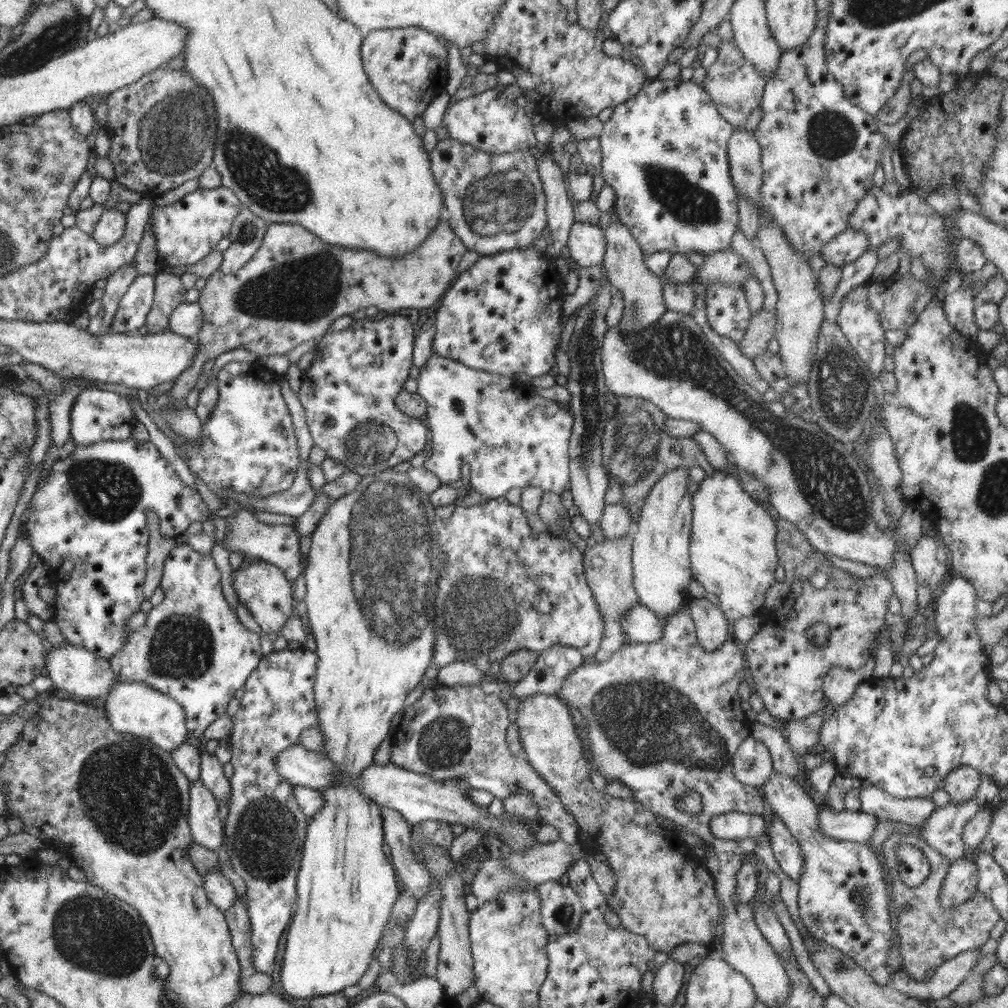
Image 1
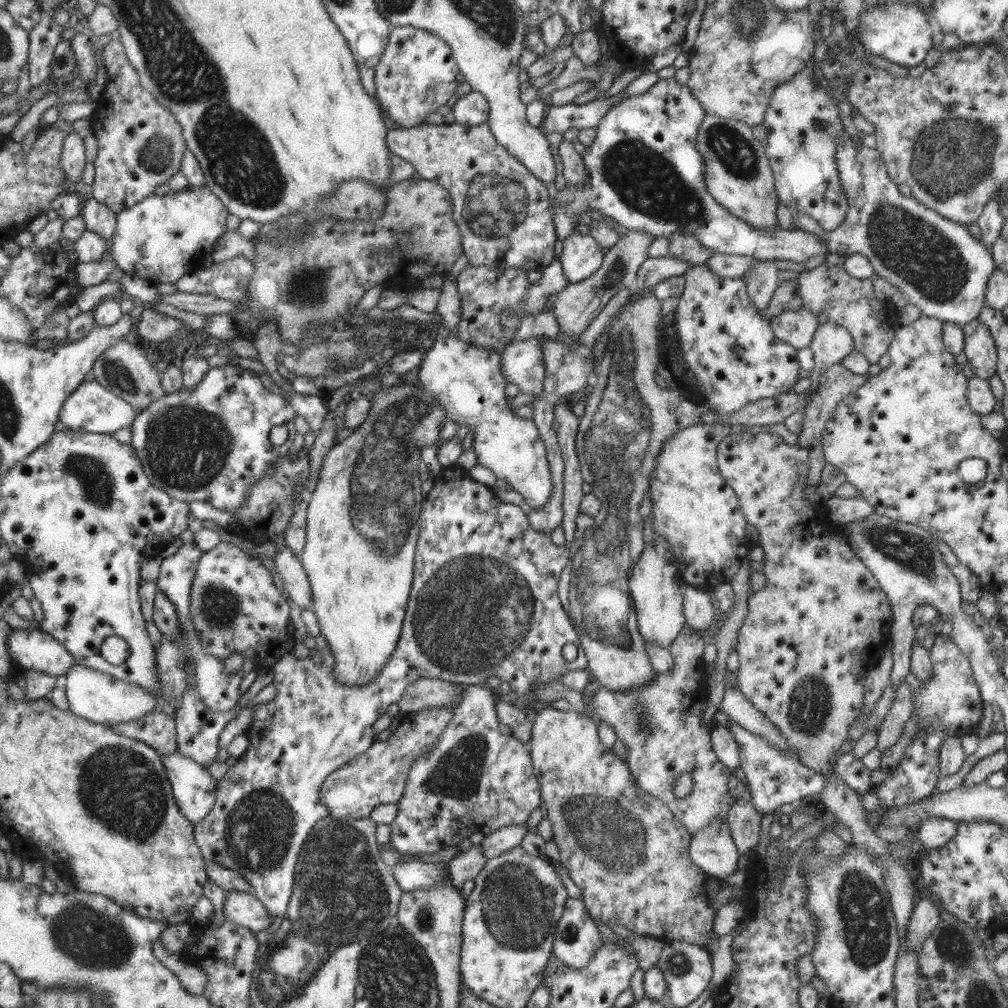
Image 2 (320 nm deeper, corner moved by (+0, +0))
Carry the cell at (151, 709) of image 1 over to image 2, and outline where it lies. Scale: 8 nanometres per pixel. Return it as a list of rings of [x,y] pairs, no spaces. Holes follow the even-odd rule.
[[[78,663],[72,665],[65,676],[69,710],[76,716],[110,728],[118,723],[137,721],[145,714],[154,712],[154,706],[159,701],[141,686],[118,680]]]

